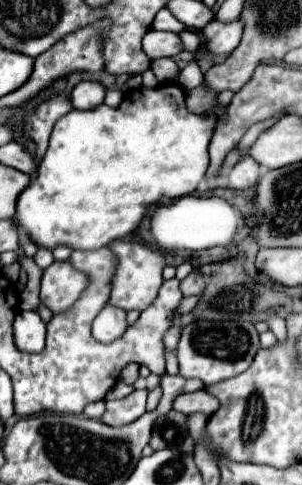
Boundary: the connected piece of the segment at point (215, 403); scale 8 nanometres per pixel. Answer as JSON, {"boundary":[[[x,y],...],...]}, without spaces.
{"boundary":[[[205,390],[181,394],[177,396],[177,398],[190,399],[190,401],[194,401],[194,403],[196,403],[196,412],[202,412],[208,416],[215,413],[220,406],[218,399],[207,393]]]}

